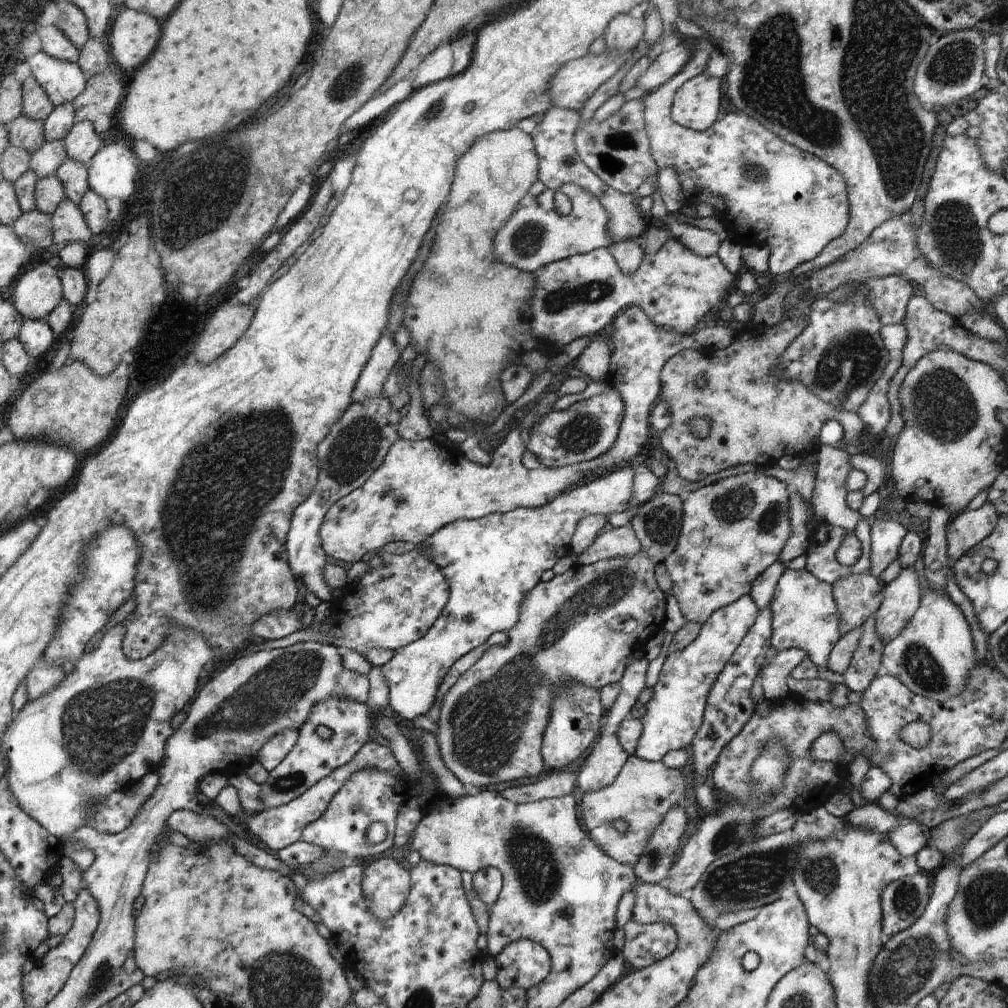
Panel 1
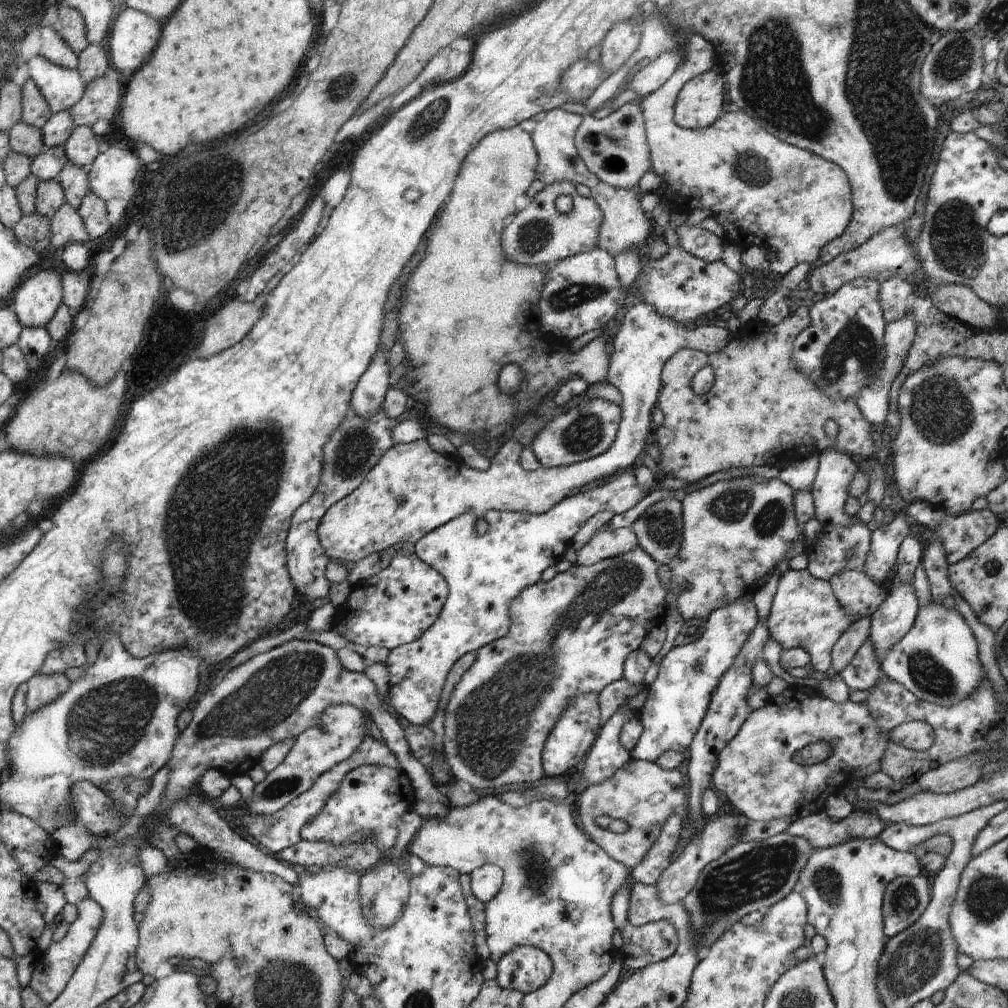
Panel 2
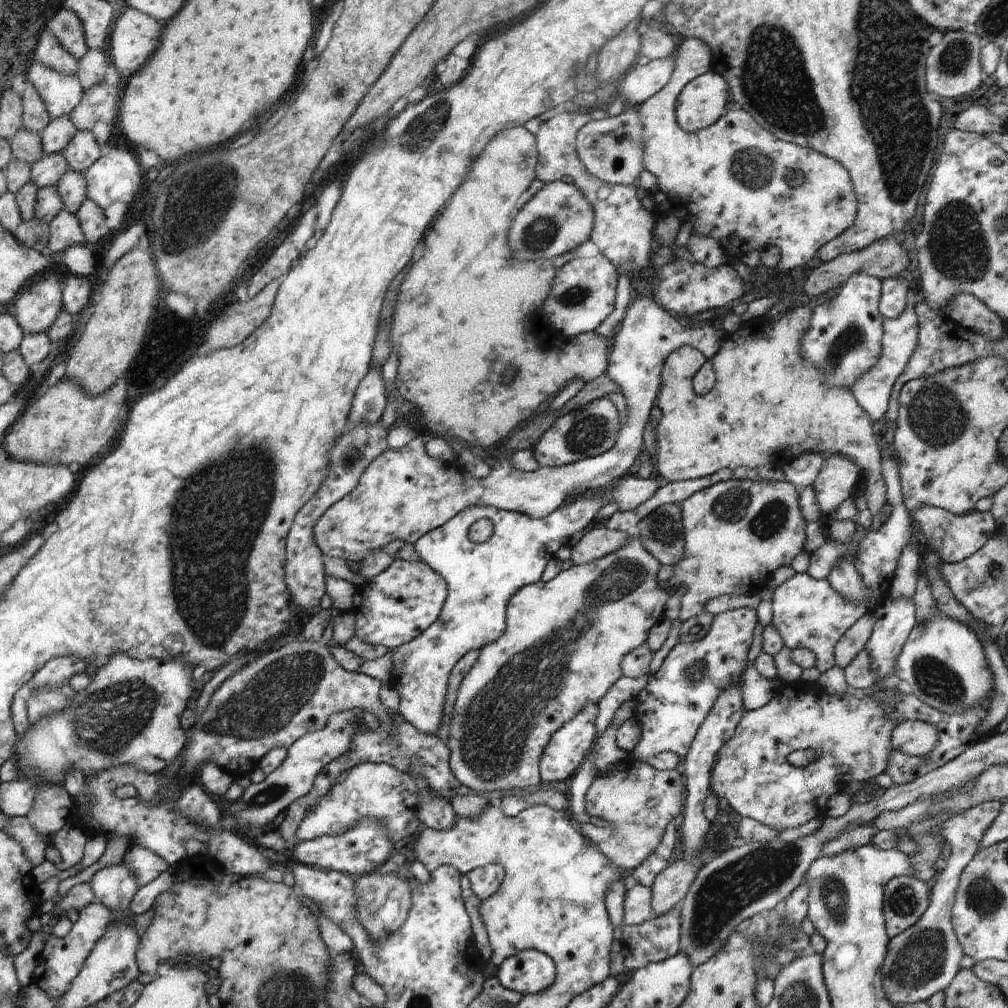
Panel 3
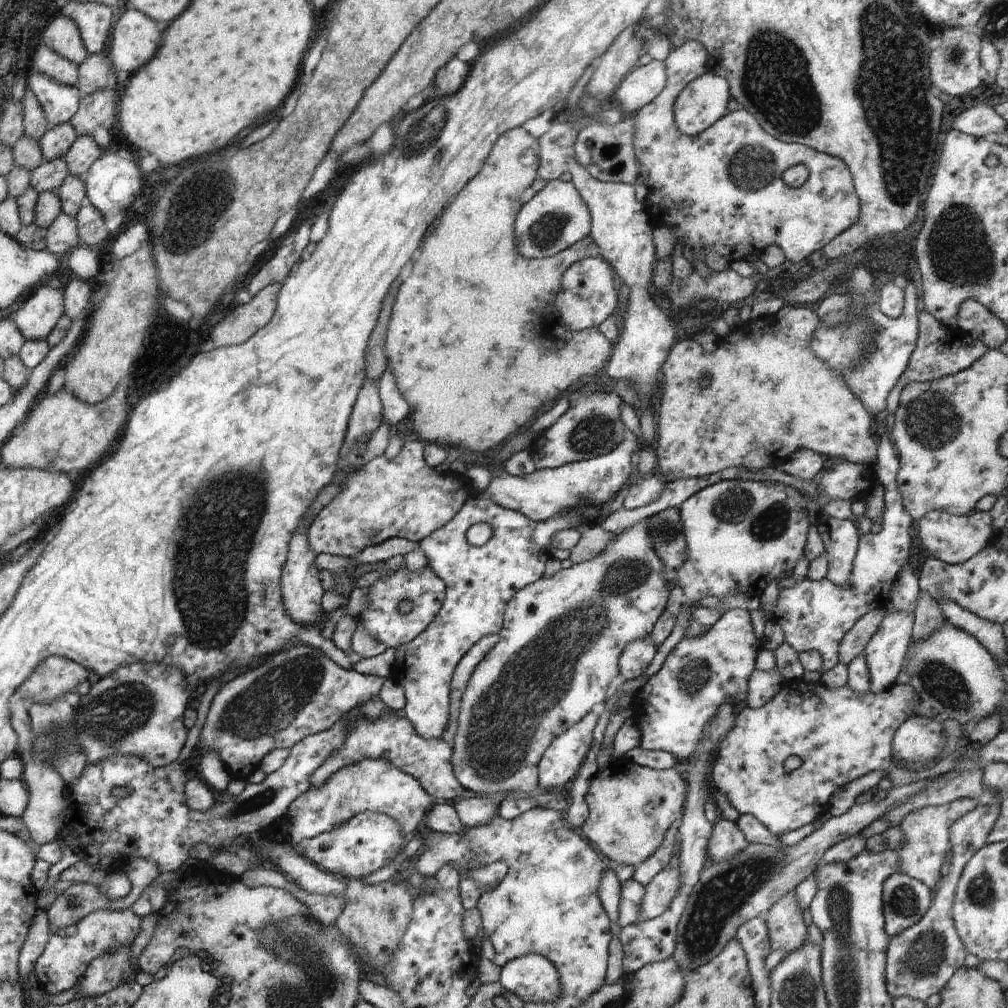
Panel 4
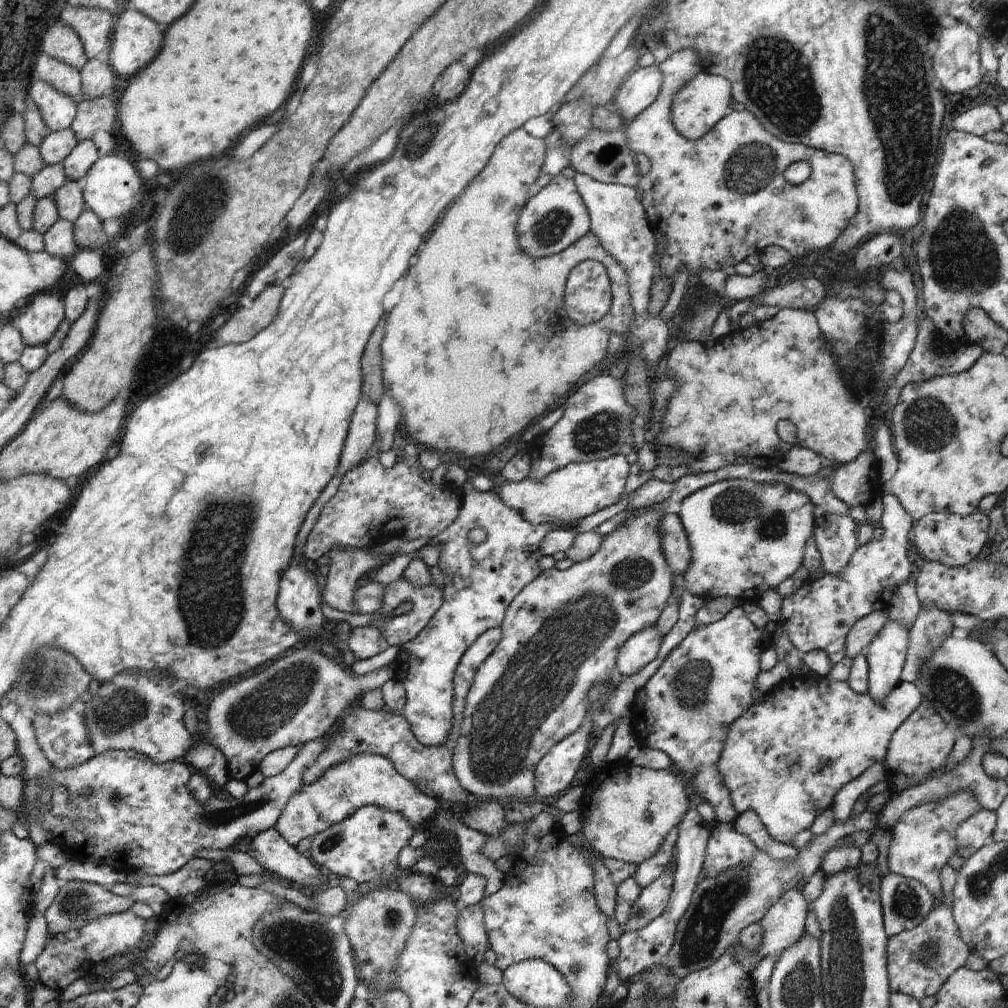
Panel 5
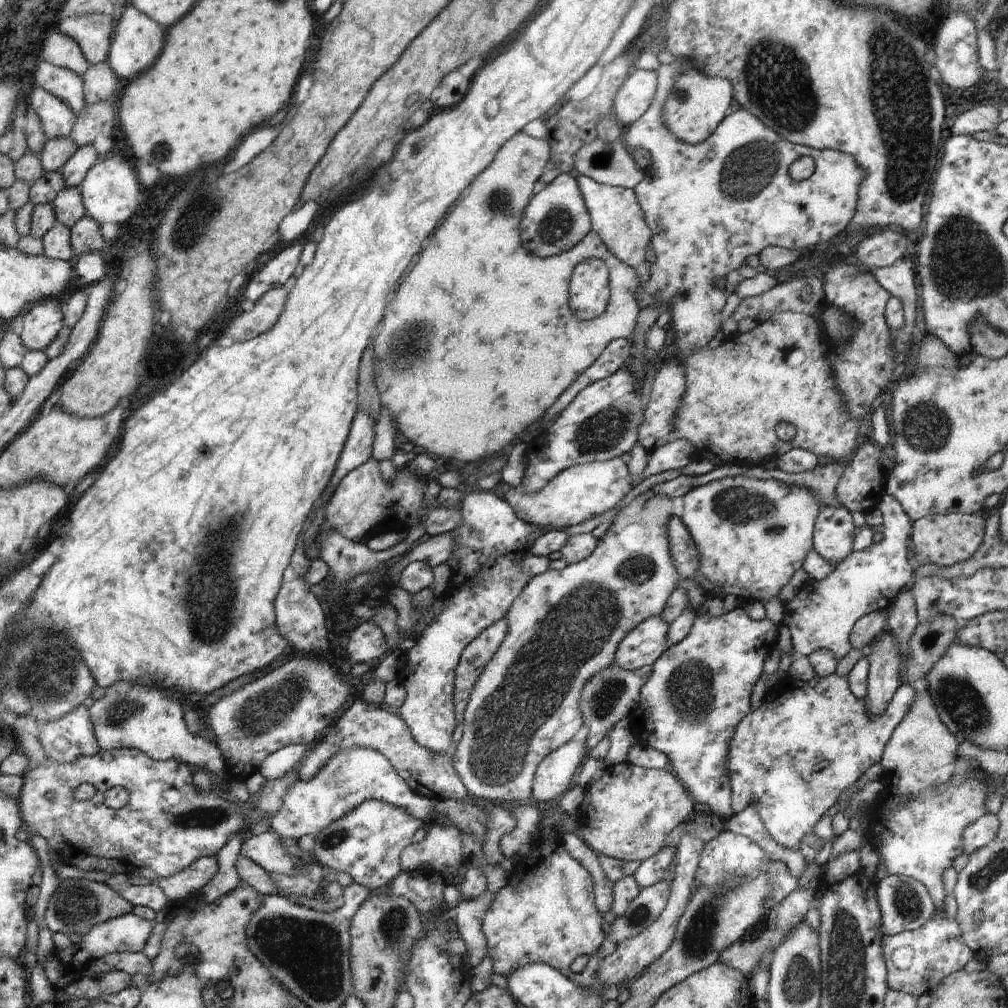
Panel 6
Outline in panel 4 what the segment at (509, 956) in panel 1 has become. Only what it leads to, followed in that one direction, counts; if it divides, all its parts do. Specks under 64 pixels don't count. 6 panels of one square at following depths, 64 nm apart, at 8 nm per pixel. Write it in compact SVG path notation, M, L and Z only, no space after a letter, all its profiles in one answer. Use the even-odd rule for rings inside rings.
M524 954L514 960L508 960L502 966L499 984L512 994L516 994L527 1006L543 1005L548 1000L560 996L560 978L554 964L540 954Z

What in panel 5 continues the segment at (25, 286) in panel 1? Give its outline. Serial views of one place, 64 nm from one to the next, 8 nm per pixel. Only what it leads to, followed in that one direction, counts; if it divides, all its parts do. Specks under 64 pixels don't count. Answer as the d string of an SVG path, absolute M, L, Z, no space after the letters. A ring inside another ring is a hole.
M56 289L44 290L21 305L21 313L15 318L14 326L19 330L25 346L40 346L40 344L46 345L64 318L65 308L62 296Z

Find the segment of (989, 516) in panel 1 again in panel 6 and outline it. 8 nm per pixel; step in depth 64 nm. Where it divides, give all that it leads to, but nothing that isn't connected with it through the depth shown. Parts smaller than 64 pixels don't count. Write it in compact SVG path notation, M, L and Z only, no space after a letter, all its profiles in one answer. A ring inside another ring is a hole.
M948 513L947 515L926 515L913 521L912 541L914 560L917 565L942 565L949 567L969 559L980 544L986 532L986 521L981 513Z

